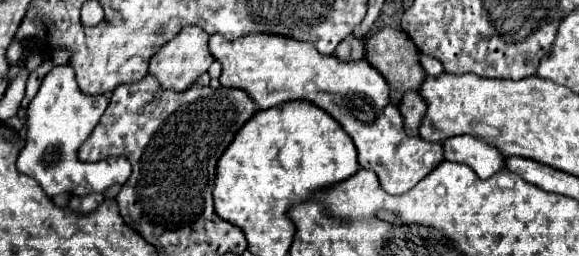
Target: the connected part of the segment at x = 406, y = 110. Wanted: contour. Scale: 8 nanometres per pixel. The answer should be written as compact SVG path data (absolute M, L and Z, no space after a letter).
M407 91L401 105L399 105L399 111L405 119L405 131L413 137L419 135L419 125L423 121L423 113L425 113L425 101L423 97L417 93L417 91Z

